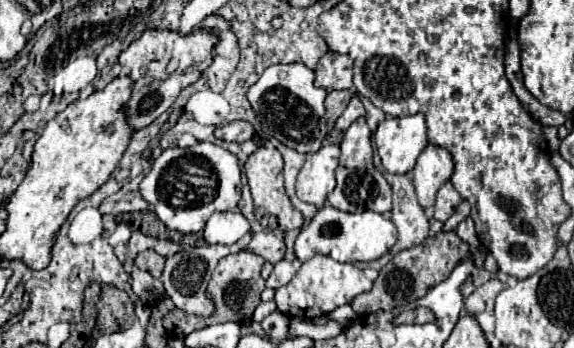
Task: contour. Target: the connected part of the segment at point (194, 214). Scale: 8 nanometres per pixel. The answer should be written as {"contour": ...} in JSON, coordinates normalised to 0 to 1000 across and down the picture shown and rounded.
{"contour":[[[341,411],[328,428],[296,422],[265,468],[261,497],[244,526],[244,555],[268,589],[275,629],[293,658],[348,670],[369,612],[401,606],[415,589],[422,555],[418,474],[411,445],[373,411]]]}

